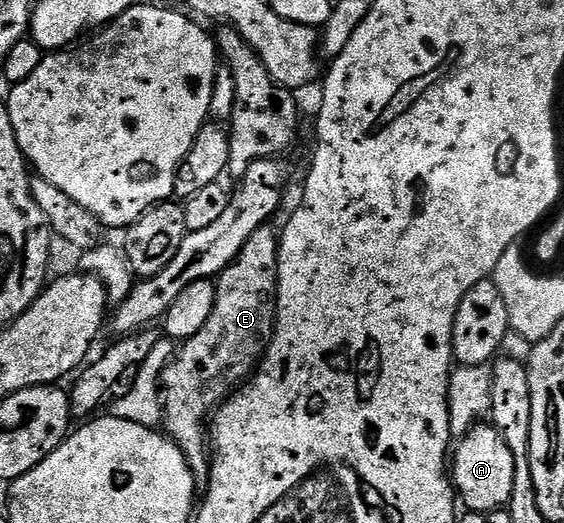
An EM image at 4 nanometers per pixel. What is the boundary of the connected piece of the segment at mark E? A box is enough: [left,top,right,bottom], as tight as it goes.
[160,225,280,481]

